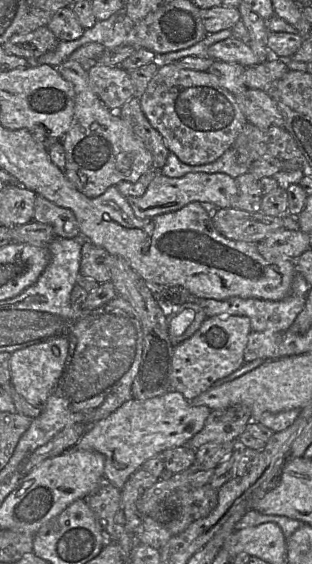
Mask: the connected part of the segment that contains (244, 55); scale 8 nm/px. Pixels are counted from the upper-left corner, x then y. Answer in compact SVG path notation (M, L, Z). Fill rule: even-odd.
M234 37L227 38L211 45L206 55L214 60L227 63L238 63L249 67L261 63L260 58L250 46Z

